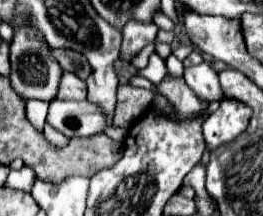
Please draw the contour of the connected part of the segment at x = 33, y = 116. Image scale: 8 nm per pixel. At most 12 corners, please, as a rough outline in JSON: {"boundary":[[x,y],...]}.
{"boundary":[[26,101],[26,116],[40,132],[44,132],[49,102]]}

